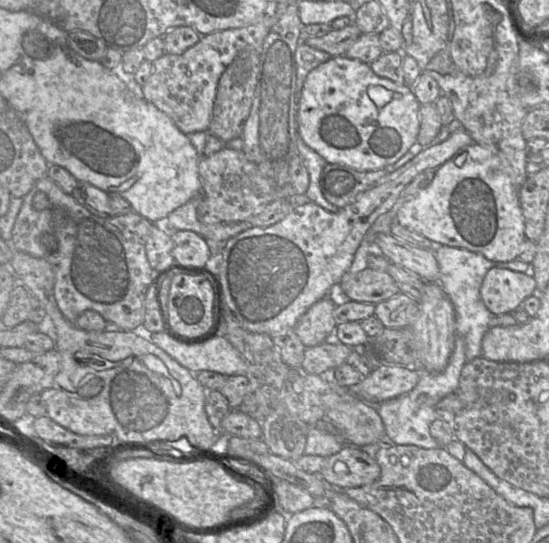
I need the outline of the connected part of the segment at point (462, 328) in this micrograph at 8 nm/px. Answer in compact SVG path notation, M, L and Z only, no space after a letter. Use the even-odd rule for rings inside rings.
M435 245L433 252L439 265L439 284L446 292L455 309L457 336L464 339L466 360L482 357L482 339L491 327L493 315L485 306L480 293L481 284L492 268L509 269L517 272L530 272L531 265L518 259L510 262L493 262L481 254L464 248Z

